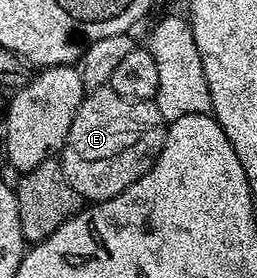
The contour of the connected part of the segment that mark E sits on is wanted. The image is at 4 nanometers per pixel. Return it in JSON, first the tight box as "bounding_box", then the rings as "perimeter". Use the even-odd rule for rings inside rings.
{"bounding_box":[60,86,167,202],"perimeter":[[[109,86],[95,88],[89,94],[83,96],[82,104],[76,110],[76,118],[72,118],[72,130],[68,130],[68,138],[66,145],[62,147],[60,153],[60,163],[64,174],[68,178],[68,182],[72,182],[72,190],[78,192],[79,197],[86,202],[97,202],[100,200],[107,200],[116,194],[120,194],[124,190],[128,190],[128,186],[132,186],[132,182],[136,182],[147,170],[154,165],[156,158],[160,154],[160,150],[166,141],[167,121],[162,119],[160,110],[157,104],[149,100],[133,100],[132,98],[120,98],[120,94],[113,92]]]}

